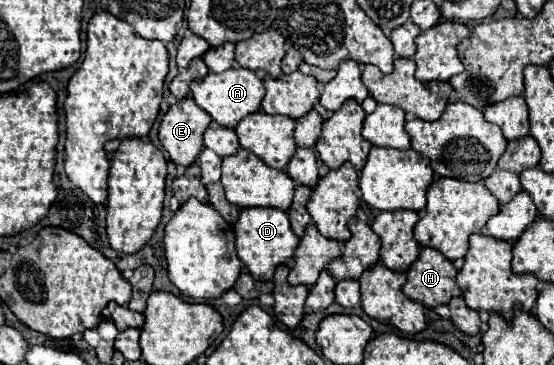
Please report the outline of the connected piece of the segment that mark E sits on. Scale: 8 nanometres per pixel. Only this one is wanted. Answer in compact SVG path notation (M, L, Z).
M190 95L174 103L160 121L158 137L176 165L188 167L202 151L202 135L210 125L210 115L202 111Z

